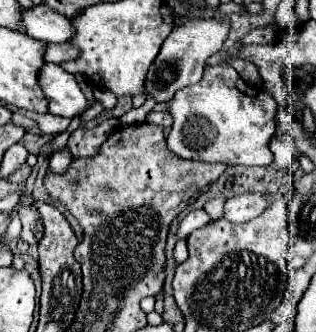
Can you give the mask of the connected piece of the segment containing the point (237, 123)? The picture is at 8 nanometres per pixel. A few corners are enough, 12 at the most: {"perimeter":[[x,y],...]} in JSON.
{"perimeter":[[231,66],[169,102],[181,158],[267,166],[275,100]]}

